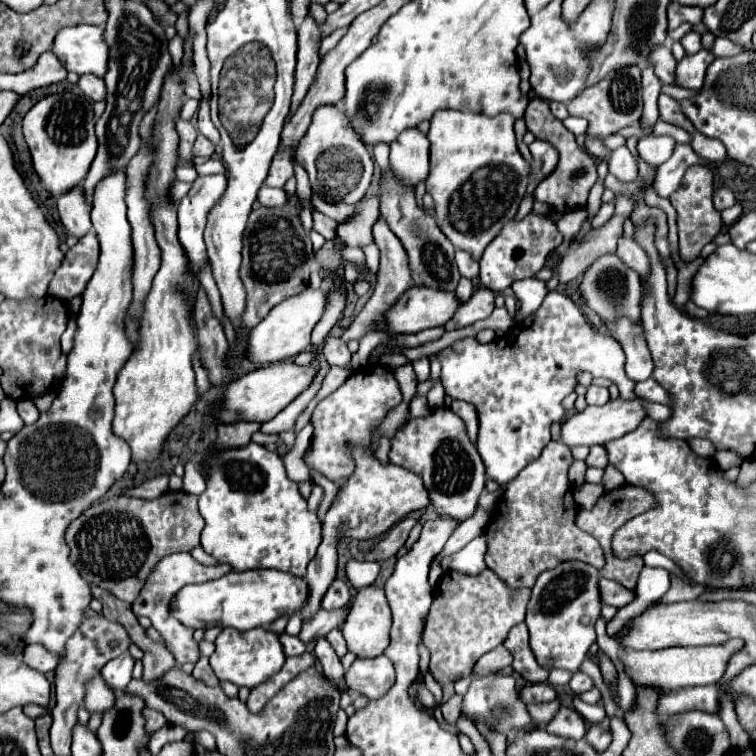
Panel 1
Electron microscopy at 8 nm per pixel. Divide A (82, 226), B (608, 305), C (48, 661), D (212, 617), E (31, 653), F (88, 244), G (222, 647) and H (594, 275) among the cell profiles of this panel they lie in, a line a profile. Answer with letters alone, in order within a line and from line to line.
A
B H
C E
D
F
G

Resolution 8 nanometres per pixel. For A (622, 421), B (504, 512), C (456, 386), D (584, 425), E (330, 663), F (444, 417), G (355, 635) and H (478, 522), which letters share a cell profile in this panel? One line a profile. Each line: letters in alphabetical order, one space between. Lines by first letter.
A D
B
C
E
F
G
H

